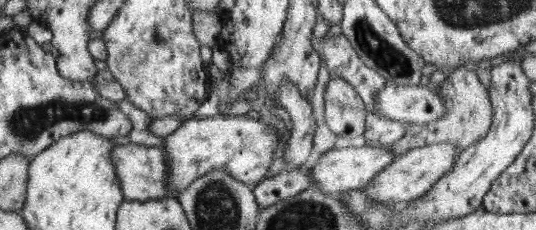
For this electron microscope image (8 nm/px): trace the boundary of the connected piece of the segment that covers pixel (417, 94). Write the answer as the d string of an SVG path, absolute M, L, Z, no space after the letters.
M387 82L386 88L378 93L372 112L404 124L426 124L446 114L444 102L433 85L402 86Z

